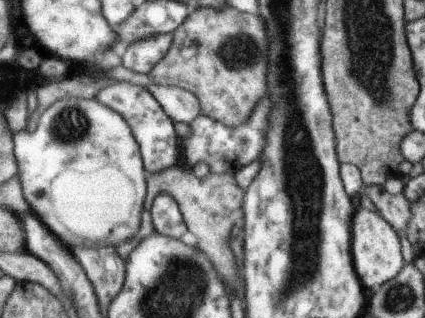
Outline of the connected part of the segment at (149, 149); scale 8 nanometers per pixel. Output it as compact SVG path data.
M114 81L100 89L94 95L94 99L102 106L116 111L126 120L135 141L140 145L140 154L143 155L144 166L149 173L162 173L165 169L170 169L182 162L180 150L178 150L178 138L174 134L169 115L162 112L162 107L147 87L131 85L125 81L118 83Z

